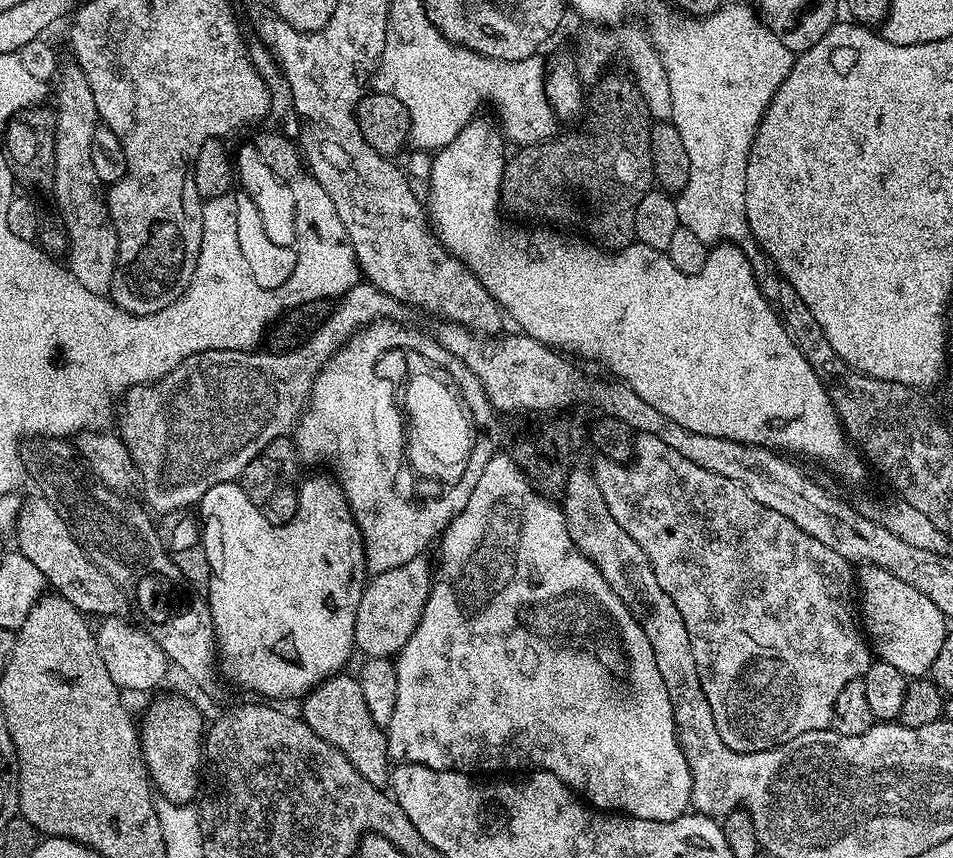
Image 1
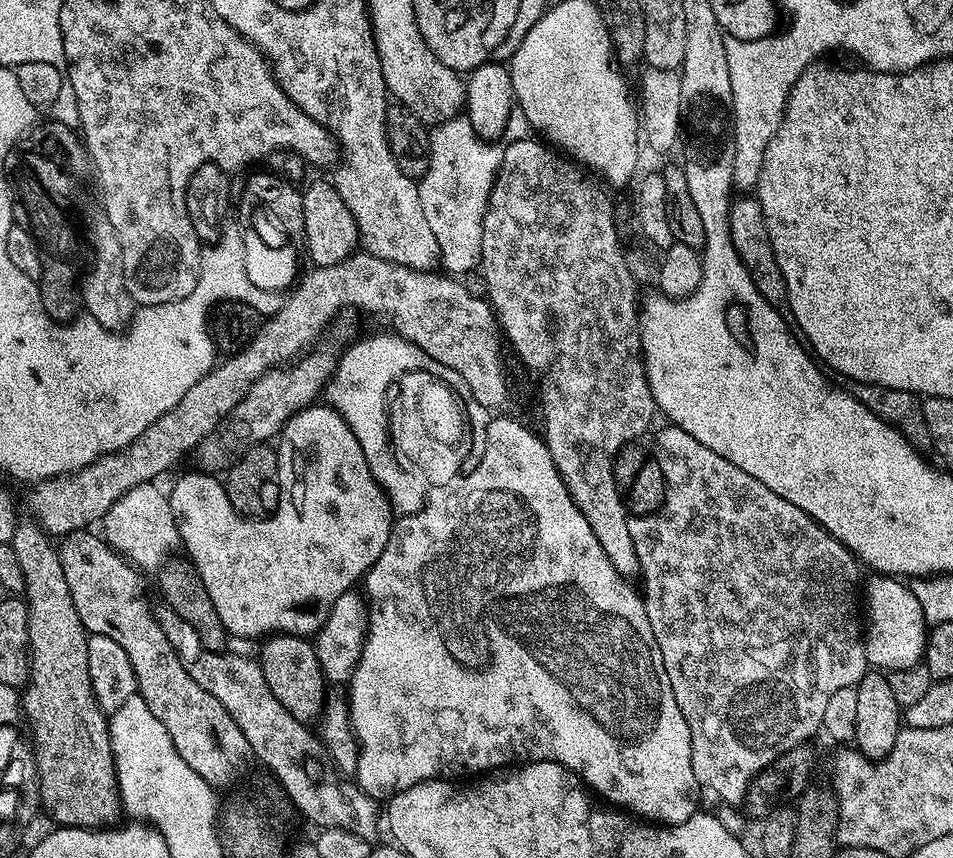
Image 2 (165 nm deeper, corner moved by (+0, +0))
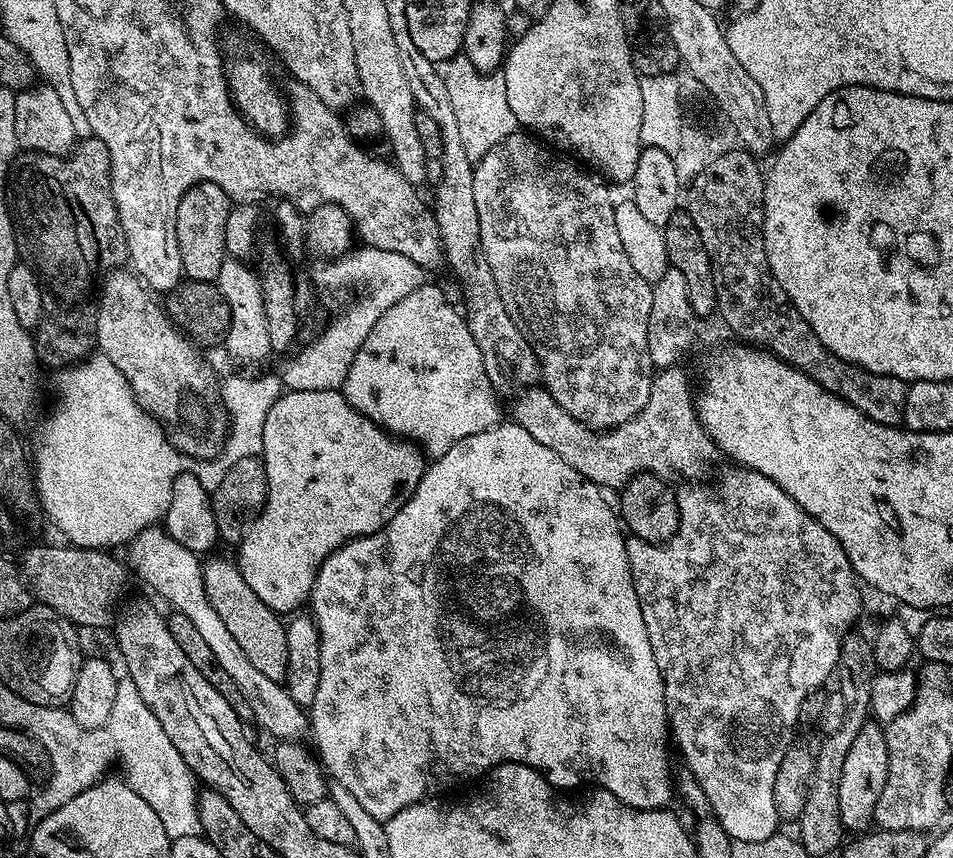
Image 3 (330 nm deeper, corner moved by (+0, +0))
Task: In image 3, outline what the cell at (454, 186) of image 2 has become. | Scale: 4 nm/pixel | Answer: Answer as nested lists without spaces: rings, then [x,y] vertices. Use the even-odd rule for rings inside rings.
[[[457,54],[445,63],[444,81],[449,91],[450,104],[459,120],[459,130],[466,142],[466,154],[473,162],[477,162],[486,155],[492,147],[514,133],[519,124],[504,95],[501,81],[491,73],[477,70],[468,56]]]

